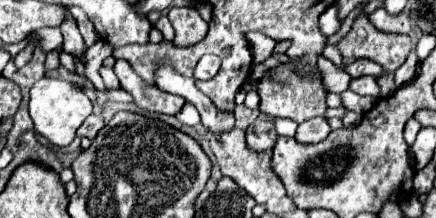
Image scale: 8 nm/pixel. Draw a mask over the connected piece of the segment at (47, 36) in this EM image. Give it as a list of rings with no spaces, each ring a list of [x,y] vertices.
[[[42,28],[42,30],[38,30],[38,34],[42,36],[42,50],[44,52],[50,52],[50,50],[54,50],[54,48],[58,48],[60,44],[62,44],[62,32],[60,32],[60,28]]]

